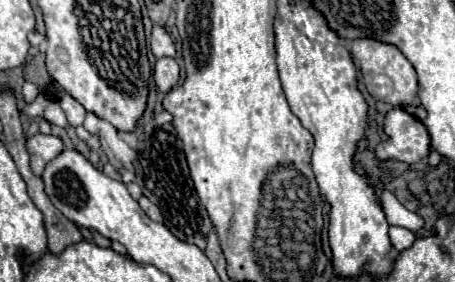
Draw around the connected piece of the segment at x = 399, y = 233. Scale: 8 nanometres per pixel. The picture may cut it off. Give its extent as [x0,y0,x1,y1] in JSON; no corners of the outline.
[389,226,415,259]

